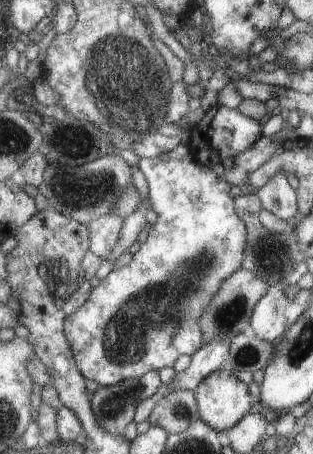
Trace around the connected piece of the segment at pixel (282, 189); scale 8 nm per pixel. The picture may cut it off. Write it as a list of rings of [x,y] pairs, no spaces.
[[[276,172],[270,182],[256,192],[261,208],[279,219],[292,220],[297,211],[295,190],[286,181],[285,173]]]

